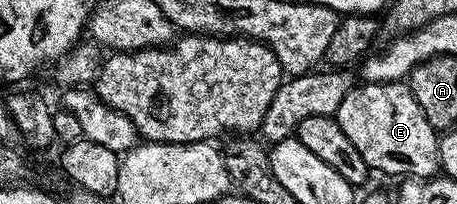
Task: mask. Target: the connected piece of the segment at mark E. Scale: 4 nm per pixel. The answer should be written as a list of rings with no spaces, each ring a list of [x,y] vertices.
[[[381,81],[379,85],[371,85],[369,83],[355,84],[348,95],[344,95],[344,103],[340,103],[336,114],[336,120],[340,123],[340,127],[344,131],[344,135],[348,135],[348,139],[352,139],[352,143],[360,151],[360,155],[364,155],[364,163],[368,163],[371,170],[382,173],[406,173],[402,175],[413,175],[418,179],[433,177],[439,172],[440,166],[438,163],[438,139],[439,134],[428,123],[428,119],[424,115],[424,111],[420,111],[420,107],[416,103],[416,99],[412,95],[409,84],[401,81]]]

